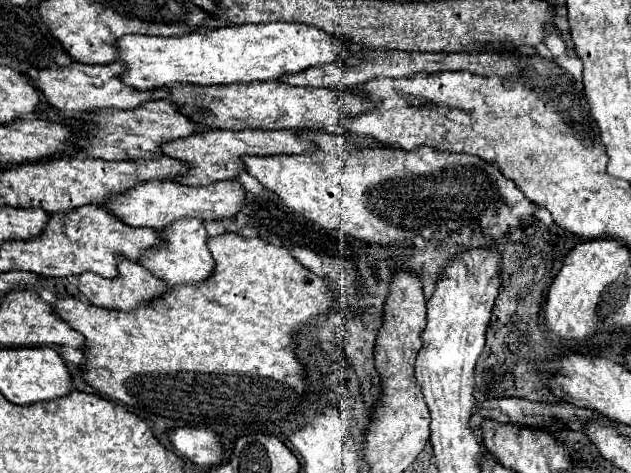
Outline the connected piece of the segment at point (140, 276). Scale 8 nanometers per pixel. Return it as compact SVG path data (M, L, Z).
M125 259L119 263L119 277L107 279L107 277L101 277L97 273L79 275L79 291L93 305L105 307L105 309L115 309L115 311L135 311L141 305L147 305L147 303L155 301L155 297L165 295L167 289L169 289L167 283L163 283L161 279L151 275L151 271L147 271L143 265L131 263L131 261L125 261Z

